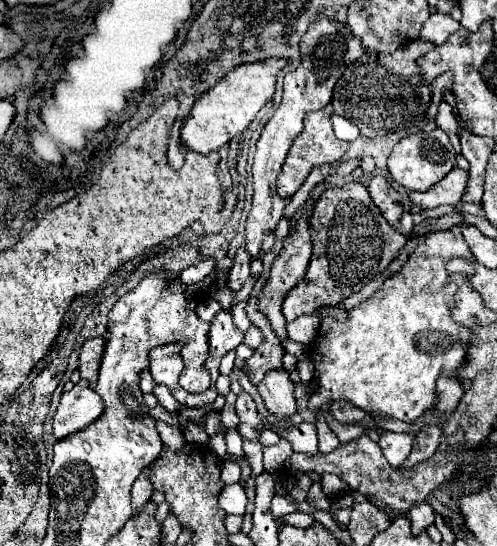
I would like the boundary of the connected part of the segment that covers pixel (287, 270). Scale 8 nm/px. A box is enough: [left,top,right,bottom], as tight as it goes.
[258,202,314,340]

